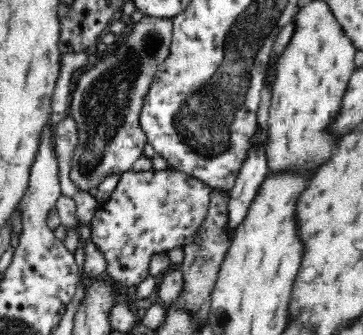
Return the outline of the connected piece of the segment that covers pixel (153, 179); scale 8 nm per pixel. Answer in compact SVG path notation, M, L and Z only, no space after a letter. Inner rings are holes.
M169 165L156 171L123 171L117 189L109 200L102 204L90 222L91 239L103 250L107 258L107 275L121 289L123 296L130 286L138 286L149 276L149 264L155 254L167 254L173 248L197 245L199 229L207 219L211 203L211 190L202 180L191 177L182 170Z

